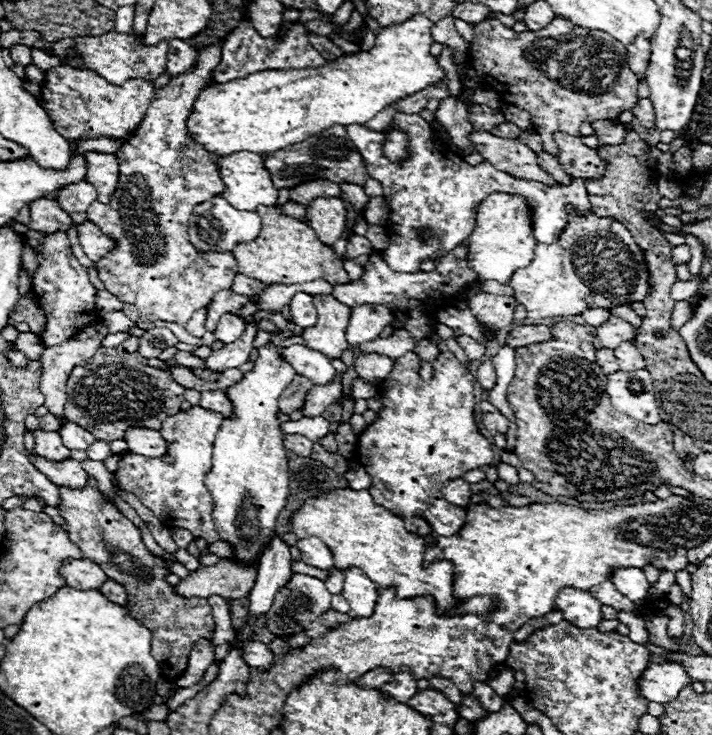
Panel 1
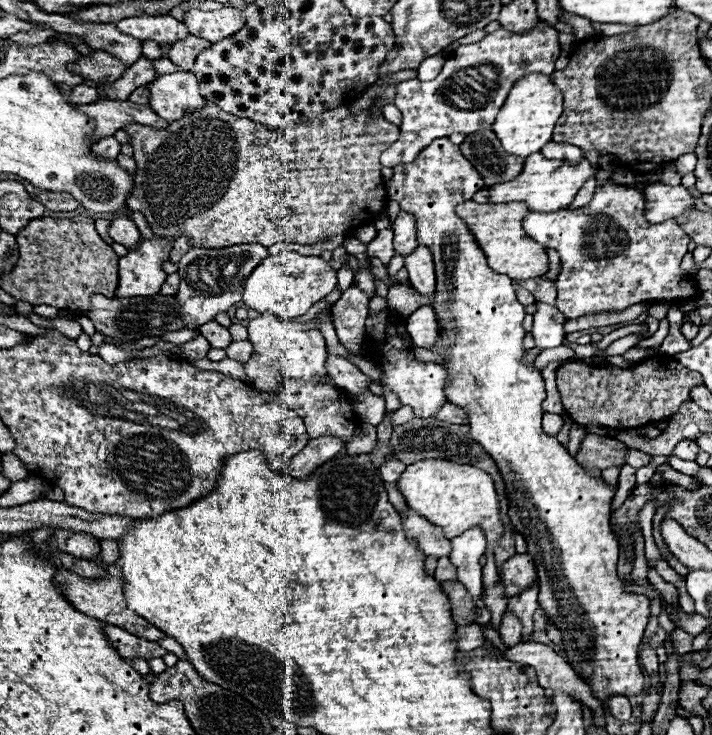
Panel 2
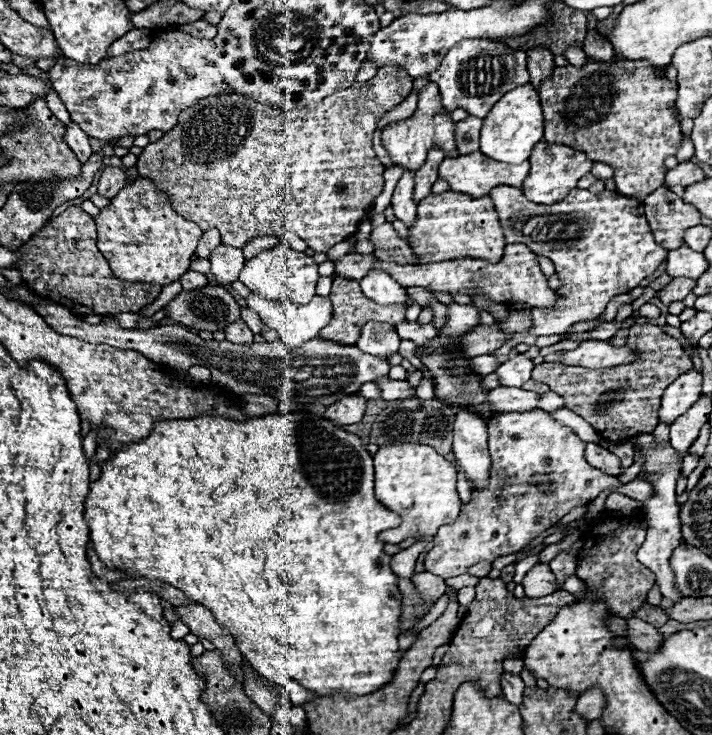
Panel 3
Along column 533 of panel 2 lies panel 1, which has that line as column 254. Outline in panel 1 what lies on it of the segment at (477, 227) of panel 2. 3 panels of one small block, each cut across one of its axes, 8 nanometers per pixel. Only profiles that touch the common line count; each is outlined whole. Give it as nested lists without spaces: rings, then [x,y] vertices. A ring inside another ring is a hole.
[[[256,208],[256,212],[262,218],[262,232],[258,234],[258,240],[238,244],[238,248],[234,248],[240,274],[264,284],[302,284],[312,280],[328,280],[332,284],[348,282],[342,268],[344,260],[338,258],[330,246],[322,244],[310,226],[286,216],[280,208]]]

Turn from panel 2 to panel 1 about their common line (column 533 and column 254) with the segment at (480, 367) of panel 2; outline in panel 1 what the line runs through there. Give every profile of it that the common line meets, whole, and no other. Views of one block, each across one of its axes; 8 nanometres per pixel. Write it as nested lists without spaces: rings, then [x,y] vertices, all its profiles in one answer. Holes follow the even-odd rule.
[[[272,342],[258,348],[258,360],[244,378],[226,388],[228,400],[234,404],[234,416],[226,418],[214,442],[212,470],[206,474],[206,488],[216,502],[214,522],[222,540],[236,546],[234,558],[254,560],[270,540],[276,514],[284,508],[288,496],[288,450],[284,448],[284,432],[278,420],[278,396],[294,378],[294,368],[282,358]]]

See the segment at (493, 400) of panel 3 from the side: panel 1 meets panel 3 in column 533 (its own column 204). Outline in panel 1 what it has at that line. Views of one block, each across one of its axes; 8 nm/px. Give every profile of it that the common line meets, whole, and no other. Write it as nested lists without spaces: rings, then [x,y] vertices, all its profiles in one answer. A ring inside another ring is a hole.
[[[212,390],[212,392],[202,392],[200,394],[200,406],[204,410],[214,410],[220,412],[222,416],[230,416],[232,414],[232,404],[226,398],[226,394],[222,390]]]

